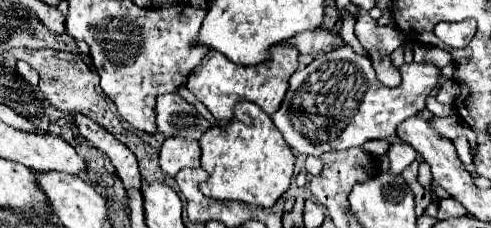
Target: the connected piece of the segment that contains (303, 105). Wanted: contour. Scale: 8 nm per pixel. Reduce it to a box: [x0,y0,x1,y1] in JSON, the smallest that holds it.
[273,44,439,174]

